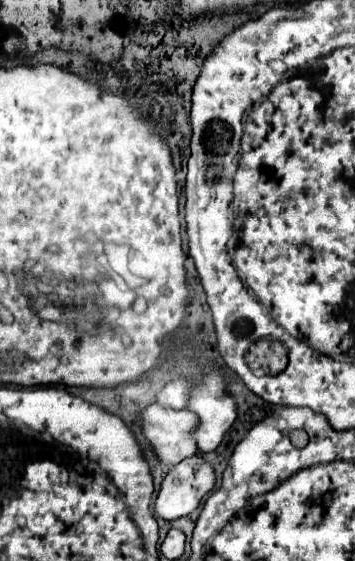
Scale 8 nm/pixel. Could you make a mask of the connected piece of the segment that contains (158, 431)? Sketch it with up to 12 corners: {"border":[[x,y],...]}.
{"border":[[159,404],[141,410],[141,432],[159,462],[197,454],[195,414]]}

